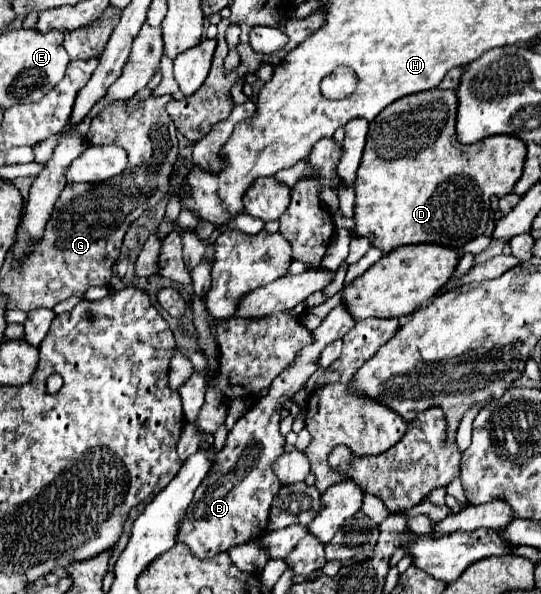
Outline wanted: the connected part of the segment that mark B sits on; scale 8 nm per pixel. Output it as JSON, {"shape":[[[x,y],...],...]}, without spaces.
{"shape":[[[336,305],[322,321],[322,325],[312,333],[314,341],[302,347],[302,351],[298,351],[298,355],[294,357],[294,363],[290,363],[272,381],[268,395],[262,397],[254,405],[254,409],[248,409],[232,427],[224,449],[220,451],[220,455],[216,455],[214,467],[196,489],[186,517],[180,523],[178,541],[188,545],[196,557],[214,557],[216,553],[222,553],[232,545],[252,541],[266,531],[270,503],[280,489],[278,477],[272,471],[272,463],[284,453],[284,437],[278,431],[280,409],[308,381],[308,377],[316,369],[320,369],[322,351],[332,341],[342,339],[352,327],[354,319],[346,311],[346,307]]]}

